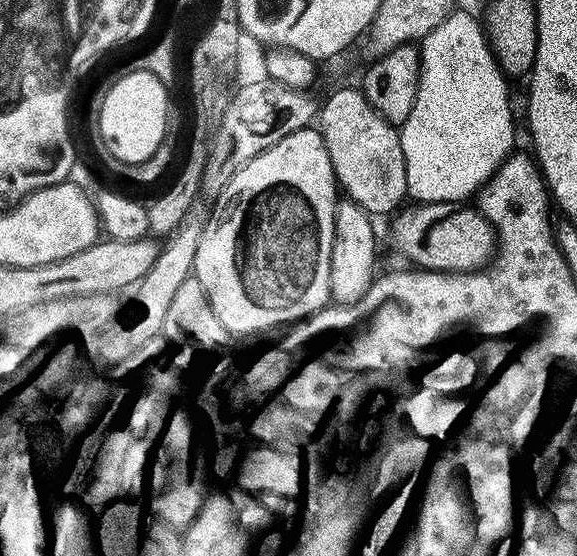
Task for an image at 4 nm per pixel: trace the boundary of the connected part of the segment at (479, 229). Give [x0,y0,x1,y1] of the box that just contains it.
[391,202,497,272]

